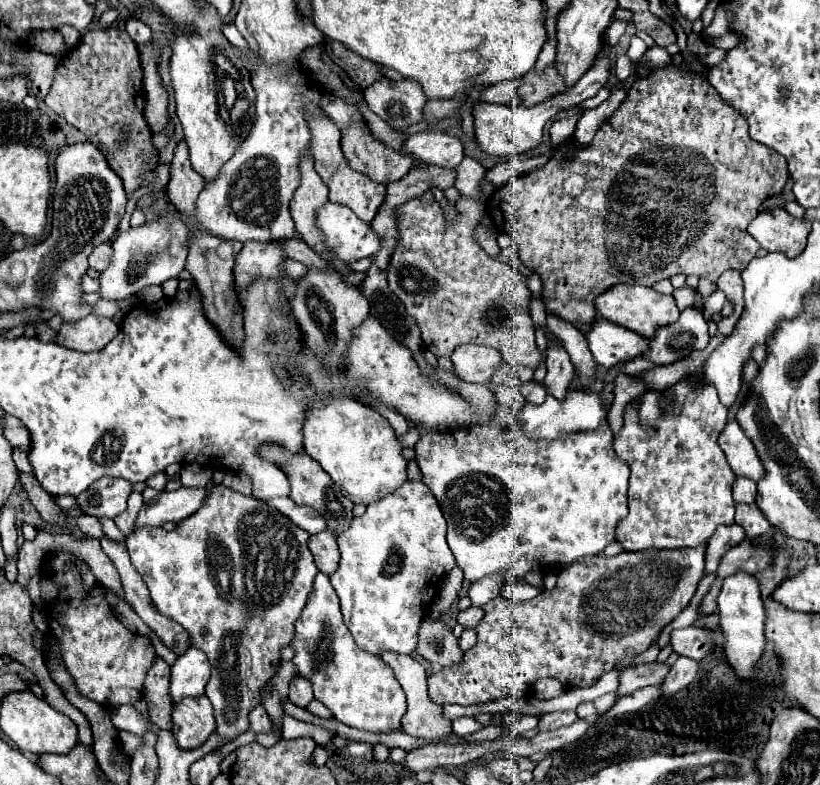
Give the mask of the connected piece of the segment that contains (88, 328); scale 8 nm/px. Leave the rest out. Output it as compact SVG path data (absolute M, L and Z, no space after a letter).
M86 315L82 319L64 323L56 335L56 343L74 351L104 349L118 333L118 325L112 319Z

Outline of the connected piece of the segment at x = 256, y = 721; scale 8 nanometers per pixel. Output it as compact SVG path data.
M256 705L250 713L248 713L248 721L250 721L250 729L254 733L260 733L260 731L272 731L272 723L268 719L268 713L264 711L262 705Z

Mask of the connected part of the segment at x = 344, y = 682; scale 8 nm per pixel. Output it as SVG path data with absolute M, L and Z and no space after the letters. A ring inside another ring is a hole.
M324 573L316 575L306 607L300 619L294 621L294 639L290 647L294 649L292 663L298 675L312 683L314 699L324 703L338 721L372 733L390 733L400 727L406 707L404 691L392 669L378 655L370 655L356 645L342 621L338 595L332 591L330 579Z

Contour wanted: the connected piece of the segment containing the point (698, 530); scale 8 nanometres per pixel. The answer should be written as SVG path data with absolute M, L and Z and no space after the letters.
M696 375L696 379L692 379L692 381L696 383L696 389L694 389L690 395L686 395L686 399L684 399L684 403L680 405L680 411L678 411L678 413L674 411L674 407L676 407L676 393L674 393L674 385L666 387L664 391L660 391L660 399L662 399L662 403L660 403L660 407L662 407L662 417L660 417L660 419L658 419L652 427L646 427L644 423L640 423L640 415L638 415L638 405L636 405L636 401L628 403L628 405L626 405L626 409L624 409L624 427L620 429L620 433L616 433L616 435L614 435L614 441L612 441L612 449L616 451L616 455L618 455L620 459L624 459L624 461L628 463L628 467L630 467L630 485L628 485L628 515L626 515L624 519L620 519L620 521L618 521L618 525L616 525L616 541L622 545L622 549L624 549L624 551L698 547L698 545L706 543L706 541L714 535L714 531L716 531L716 527L718 527L718 525L732 525L732 523L734 523L732 483L734 483L734 479L736 479L736 477L732 475L732 469L728 467L728 463L726 463L726 459L724 459L724 453L720 451L720 447L718 447L718 443L716 443L716 439L718 439L720 431L724 429L724 423L728 421L728 419L726 419L728 409L720 403L716 389L714 389L714 387L712 387L706 379L702 379L702 377L698 377L698 375Z

